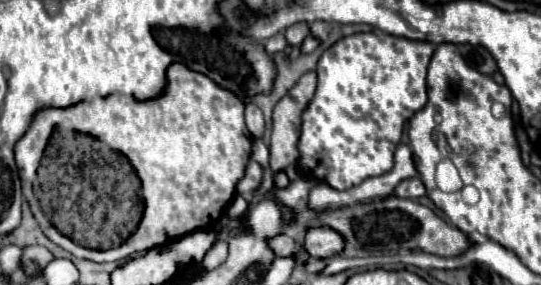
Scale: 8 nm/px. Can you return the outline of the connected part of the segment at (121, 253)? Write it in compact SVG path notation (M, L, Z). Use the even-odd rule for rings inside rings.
M172 64L168 68L166 76L168 76L168 86L166 86L164 96L160 96L158 100L136 102L130 96L108 96L108 98L94 100L92 104L80 102L80 104L64 108L64 110L56 110L56 108L40 110L36 114L34 122L30 124L28 132L16 144L16 164L20 170L24 196L32 206L34 218L38 220L42 232L54 244L62 246L76 258L84 258L84 260L92 260L92 262L116 262L116 260L124 260L136 252L162 246L188 232L210 230L222 218L230 200L236 196L236 184L244 178L244 170L246 170L246 164L252 154L252 134L248 132L248 128L244 124L244 102L238 96L234 96L232 92L214 84L204 74L188 70L184 64ZM54 128L72 128L72 130L90 134L96 140L106 142L110 148L126 154L128 160L132 162L132 166L136 168L136 172L142 180L142 196L146 198L146 210L144 210L138 230L120 246L110 248L110 250L88 250L84 246L78 246L76 242L72 242L70 238L60 234L38 208L34 194L32 194L32 180L36 178L36 170L40 166L44 146L48 144Z

